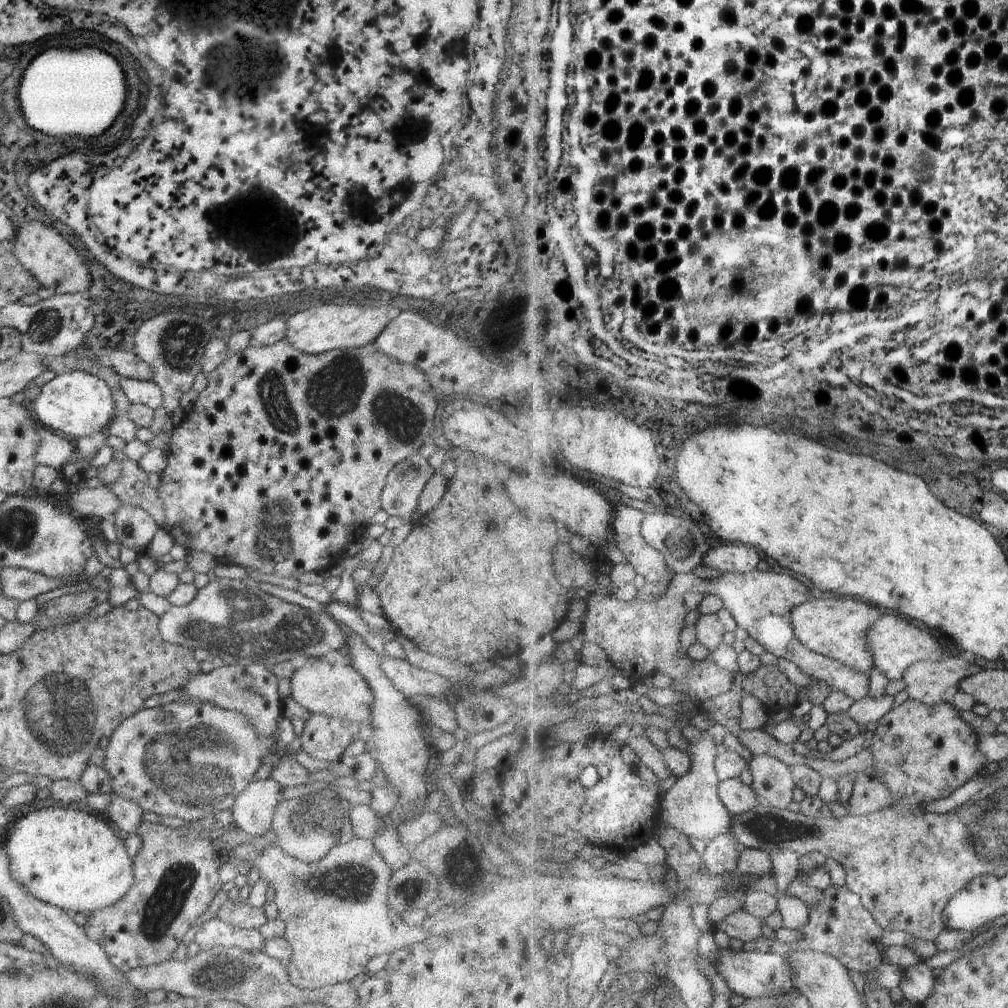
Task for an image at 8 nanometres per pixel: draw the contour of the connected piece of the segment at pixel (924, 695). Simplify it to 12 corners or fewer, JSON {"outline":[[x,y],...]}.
{"outline":[[962,657],[923,660],[904,678],[910,698],[950,703],[962,712],[978,704],[962,680],[980,666]]}

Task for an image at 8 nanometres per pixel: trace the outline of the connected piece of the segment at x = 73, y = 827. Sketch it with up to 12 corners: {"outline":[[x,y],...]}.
{"outline":[[72,808],[16,820],[12,876],[71,915],[134,884],[111,825]]}

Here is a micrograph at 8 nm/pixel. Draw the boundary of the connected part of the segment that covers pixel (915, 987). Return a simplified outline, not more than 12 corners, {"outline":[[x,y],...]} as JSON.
{"outline":[[923,961],[906,969],[901,986],[905,998],[924,1004],[936,990],[938,978]]}

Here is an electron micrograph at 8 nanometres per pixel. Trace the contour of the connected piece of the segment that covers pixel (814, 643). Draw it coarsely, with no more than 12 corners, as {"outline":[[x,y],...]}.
{"outline":[[812,598],[792,615],[798,638],[870,673],[880,610],[854,598]]}

